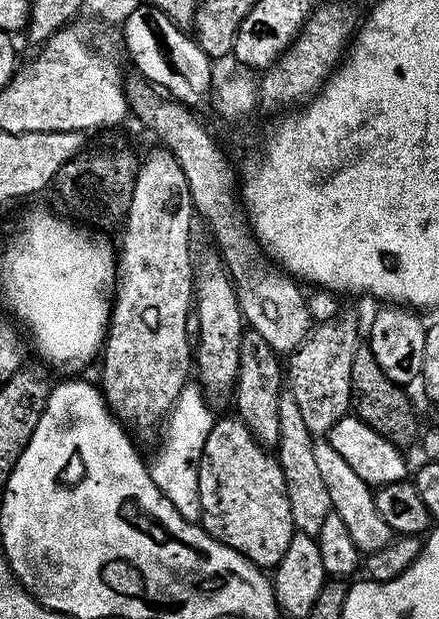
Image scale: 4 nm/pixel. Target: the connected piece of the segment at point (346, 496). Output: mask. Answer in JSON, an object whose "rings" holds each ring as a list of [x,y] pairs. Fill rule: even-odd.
{"rings":[[[320,438],[314,442],[314,460],[329,491],[332,509],[338,516],[342,516],[356,547],[361,552],[371,552],[387,546],[394,537],[394,531],[386,524],[386,520],[382,520],[382,516],[378,516],[373,487],[362,481],[358,472],[354,472],[354,468],[350,468],[350,464],[338,456],[327,439]]]}

